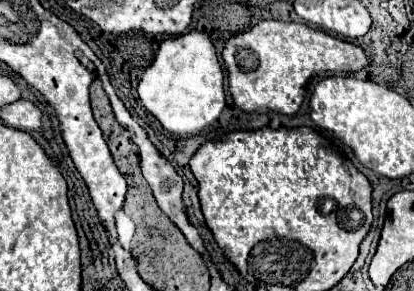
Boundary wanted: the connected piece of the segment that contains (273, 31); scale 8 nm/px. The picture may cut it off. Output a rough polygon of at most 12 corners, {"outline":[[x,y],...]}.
{"outline":[[261,20],[221,56],[245,112],[299,110],[311,78],[359,72],[365,50]]}

